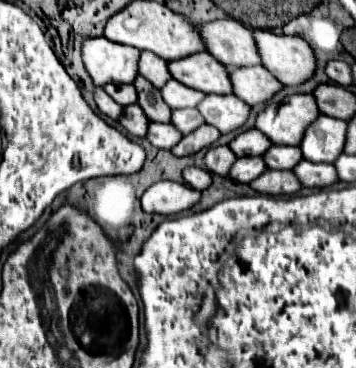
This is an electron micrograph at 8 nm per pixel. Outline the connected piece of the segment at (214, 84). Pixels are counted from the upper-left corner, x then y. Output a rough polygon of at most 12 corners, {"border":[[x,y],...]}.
{"border":[[208,52],[168,64],[204,94],[232,94],[228,68]]}

